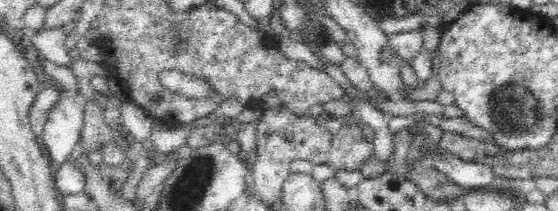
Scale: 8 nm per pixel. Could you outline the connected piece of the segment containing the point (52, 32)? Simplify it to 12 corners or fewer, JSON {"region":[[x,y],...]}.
{"region":[[57,26],[30,35],[36,50],[52,63],[71,68],[63,43]]}

